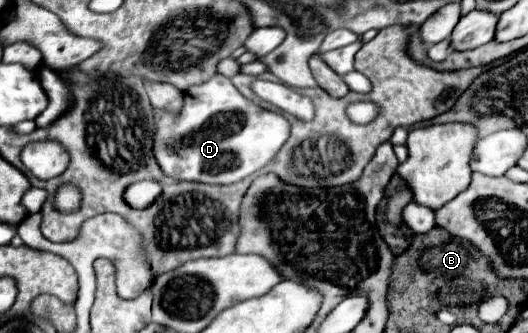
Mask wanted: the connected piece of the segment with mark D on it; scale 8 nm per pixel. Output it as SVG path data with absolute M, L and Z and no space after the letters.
M215 74L205 84L191 86L191 90L187 90L185 94L185 106L181 114L167 114L165 110L155 110L155 126L157 134L153 152L161 170L171 178L205 182L205 184L233 184L261 170L269 160L275 158L279 148L287 142L291 128L291 124L283 114L265 110L255 102L247 100L233 86L233 82L221 74Z

